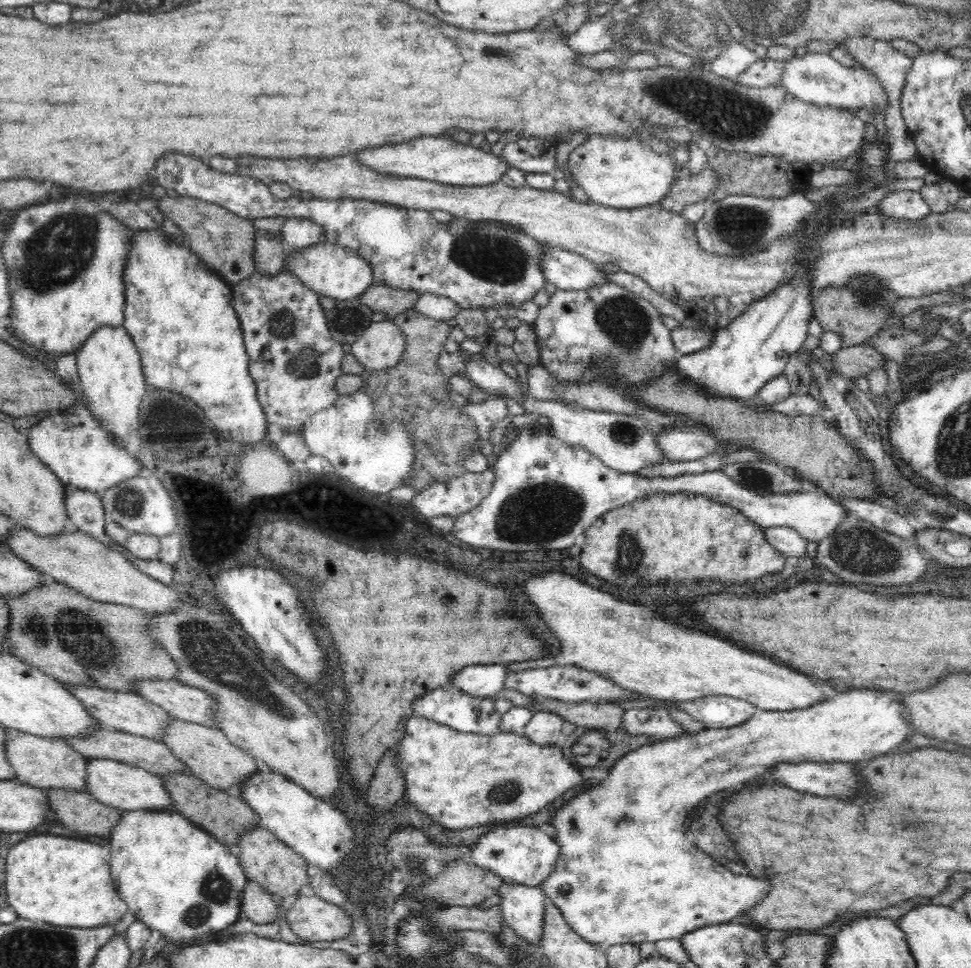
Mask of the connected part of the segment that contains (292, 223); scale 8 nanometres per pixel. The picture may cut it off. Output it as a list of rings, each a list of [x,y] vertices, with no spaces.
[[[288,217],[281,230],[282,246],[288,251],[296,251],[324,242],[324,228],[312,219]]]

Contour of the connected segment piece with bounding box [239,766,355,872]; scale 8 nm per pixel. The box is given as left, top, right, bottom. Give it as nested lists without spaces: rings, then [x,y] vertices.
[[[263,766],[256,769],[256,774],[250,776],[242,784],[239,796],[248,803],[250,809],[254,810],[254,813],[260,818],[260,826],[273,832],[284,844],[301,854],[307,864],[316,865],[322,871],[328,872],[328,870],[340,866],[344,862],[346,854],[352,852],[355,844],[353,842],[354,831],[347,816],[330,805],[327,800],[314,797],[302,786],[275,772],[275,770]]]

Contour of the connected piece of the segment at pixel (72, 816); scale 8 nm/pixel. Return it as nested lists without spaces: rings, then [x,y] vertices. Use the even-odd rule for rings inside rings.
[[[50,788],[43,792],[52,806],[52,817],[74,832],[108,835],[124,814],[96,800],[86,790]]]

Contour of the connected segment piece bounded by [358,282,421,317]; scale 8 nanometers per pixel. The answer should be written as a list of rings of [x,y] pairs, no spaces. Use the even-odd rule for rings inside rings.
[[[374,283],[359,298],[364,306],[376,312],[384,312],[395,317],[405,310],[412,309],[418,302],[420,293],[392,288],[385,284]]]

